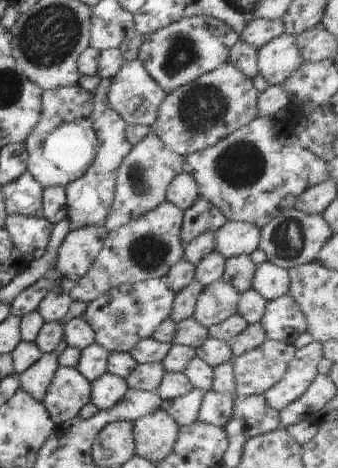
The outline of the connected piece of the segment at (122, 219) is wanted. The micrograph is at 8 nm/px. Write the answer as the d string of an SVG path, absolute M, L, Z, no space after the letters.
M153 133L147 134L123 159L117 171L117 181L111 211L107 216L105 227L111 230L127 225L133 217L145 215L166 201L168 185L183 172L183 156L171 151Z

